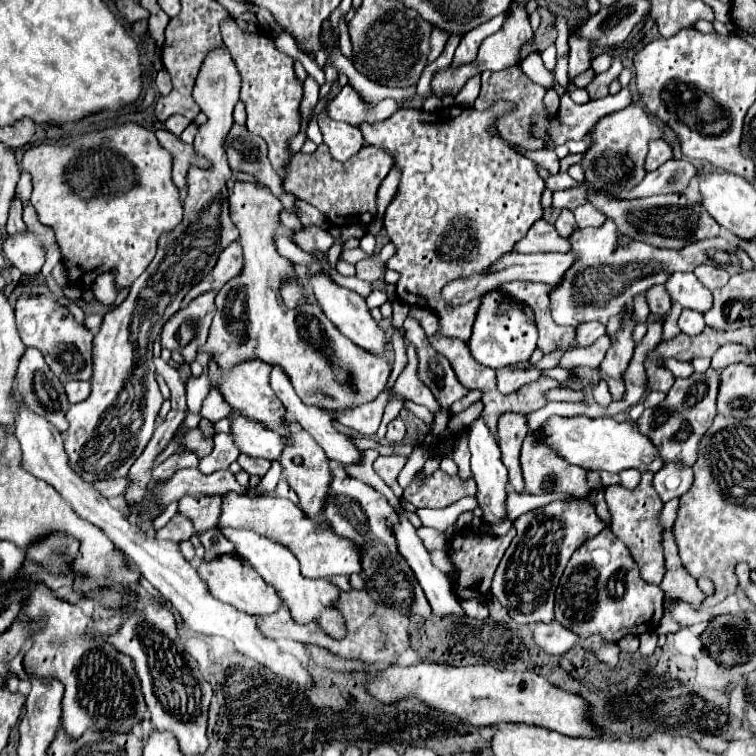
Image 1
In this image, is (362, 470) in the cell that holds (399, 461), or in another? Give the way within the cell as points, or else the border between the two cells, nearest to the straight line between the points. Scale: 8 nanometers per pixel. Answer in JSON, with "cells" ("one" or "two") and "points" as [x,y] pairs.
{"cells":"two","points":[[373,467],[372,464],[374,463],[374,460],[378,458],[379,455]]}

